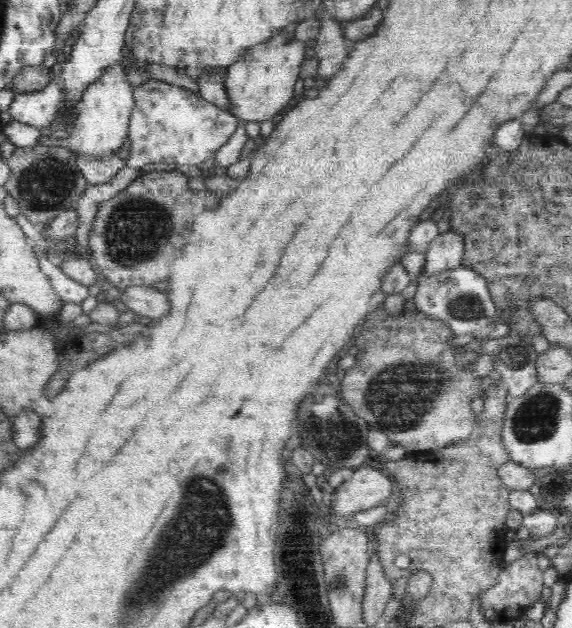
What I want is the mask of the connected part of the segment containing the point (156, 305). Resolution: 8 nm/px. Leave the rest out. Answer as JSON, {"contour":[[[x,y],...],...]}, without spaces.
{"contour":[[[131,286],[125,288],[117,299],[128,310],[128,317],[132,315],[146,316],[151,319],[168,314],[170,303],[168,297],[151,286]]]}

